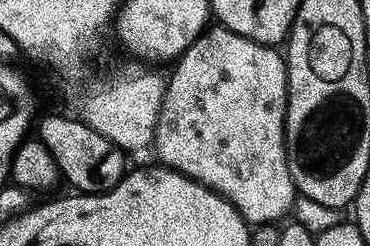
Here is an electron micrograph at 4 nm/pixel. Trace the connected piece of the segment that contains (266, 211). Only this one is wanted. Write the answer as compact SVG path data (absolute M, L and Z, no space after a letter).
M220 24L215 25L215 27L207 27L206 30L201 32L189 48L182 53L181 57L175 61L172 76L167 79L163 89L162 108L154 127L152 148L156 150L159 157L157 159L161 165L197 180L203 186L217 191L222 197L233 203L247 225L257 226L265 223L275 223L281 221L279 219L282 217L282 219L285 219L291 213L298 198L294 181L291 178L291 170L287 164L285 142L287 72L285 57L275 47L260 45L256 41L248 40L247 37L242 37Z

